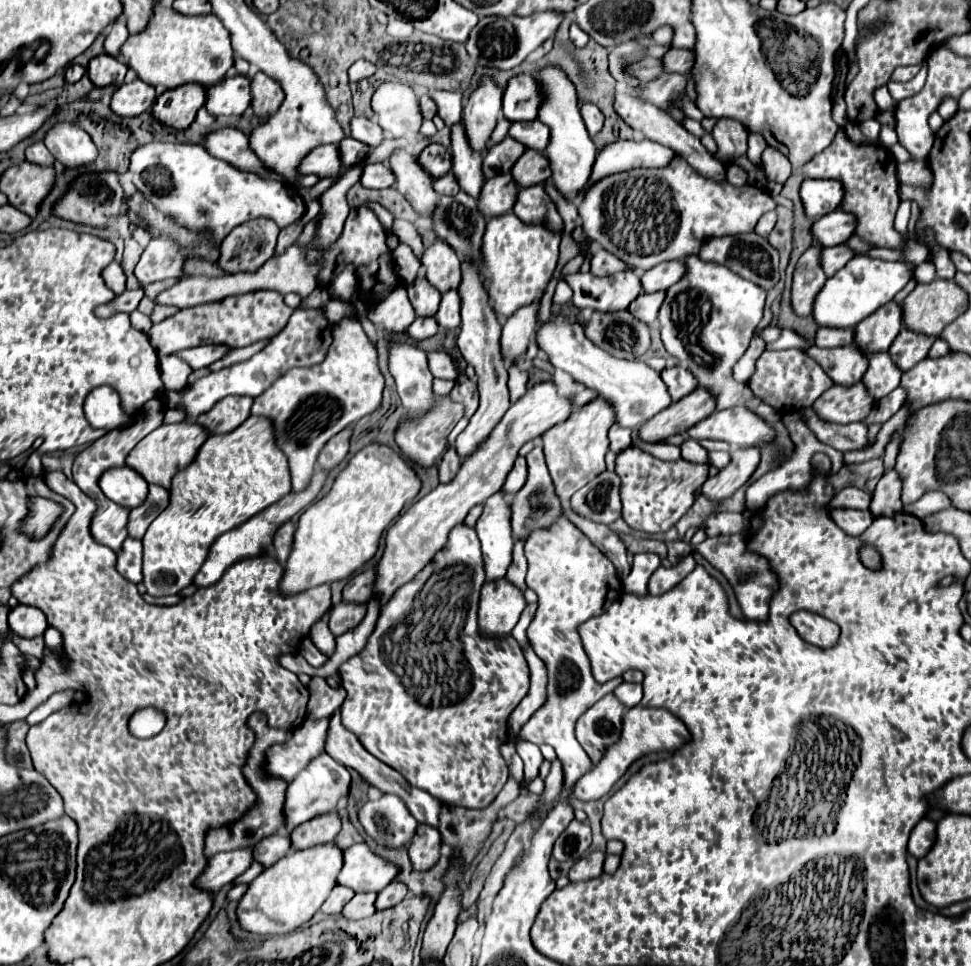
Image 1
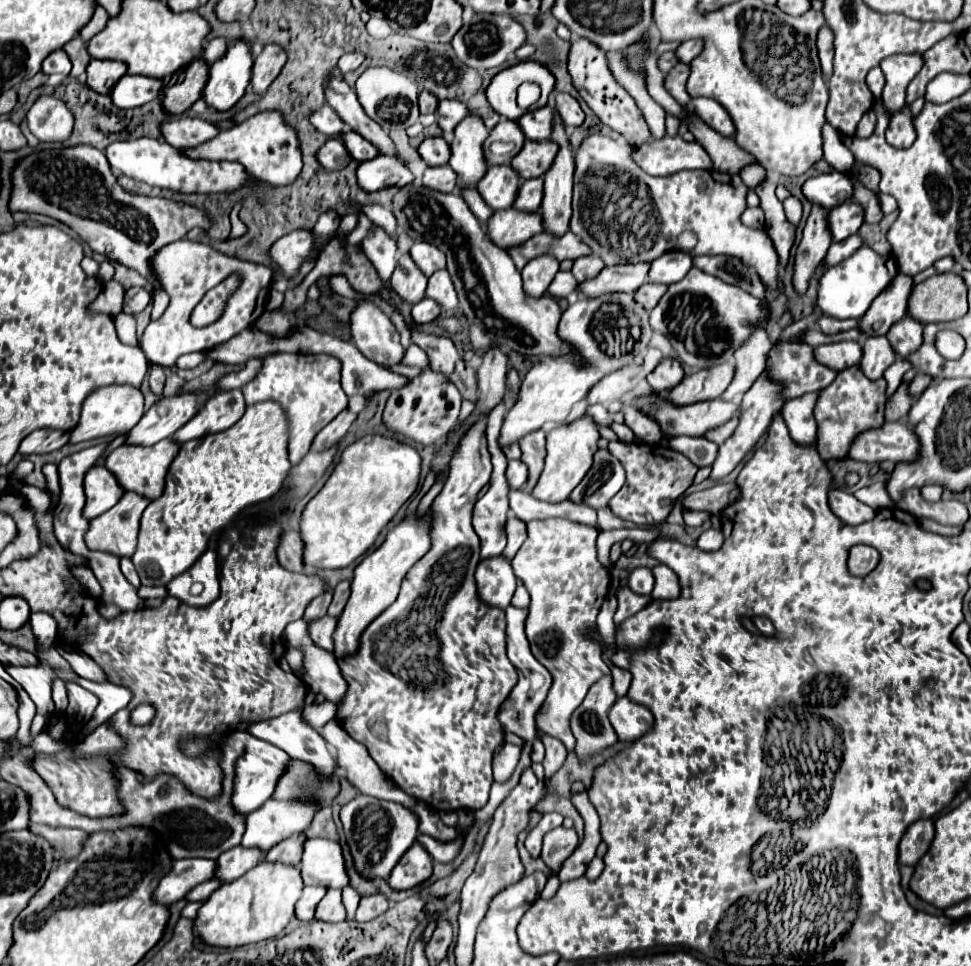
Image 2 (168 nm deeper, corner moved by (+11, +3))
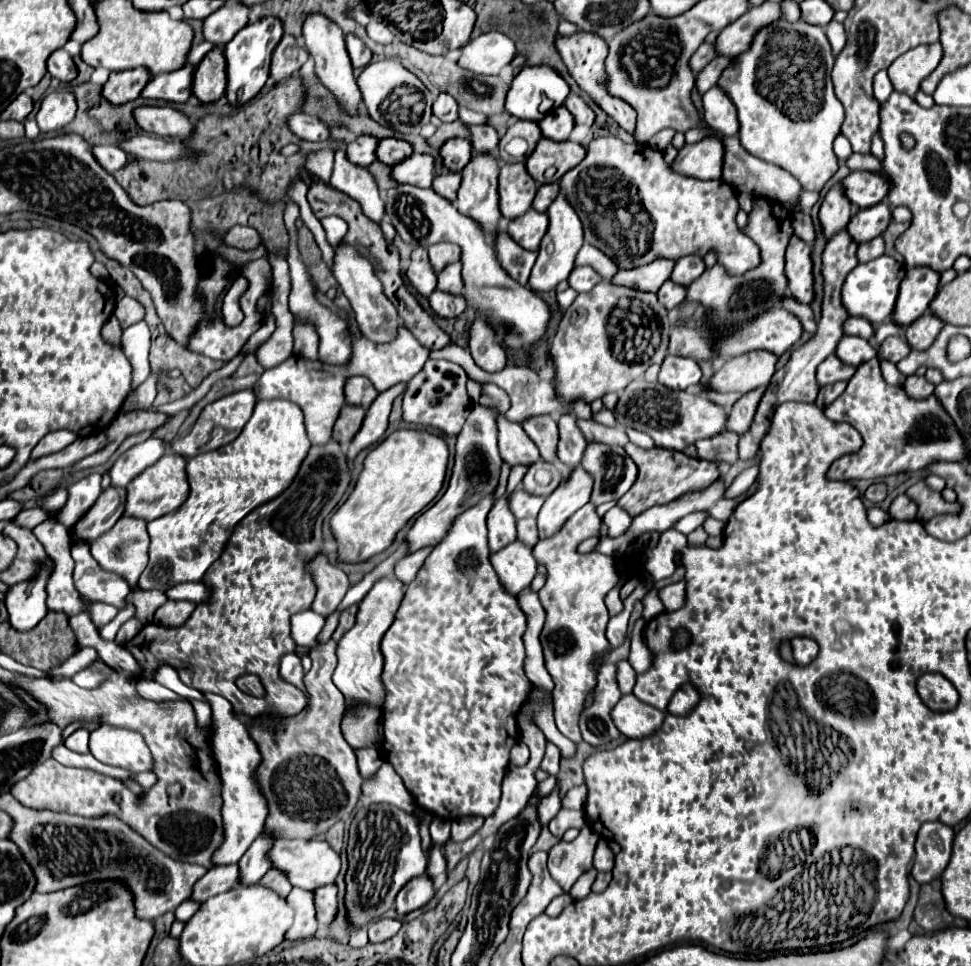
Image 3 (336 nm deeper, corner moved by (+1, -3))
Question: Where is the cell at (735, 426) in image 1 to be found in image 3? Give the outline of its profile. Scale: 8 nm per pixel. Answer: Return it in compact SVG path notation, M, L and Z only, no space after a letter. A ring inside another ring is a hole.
M638 378L626 386L622 396L616 402L614 416L618 420L618 426L634 428L644 434L648 434L658 448L668 450L684 450L688 444L694 444L700 438L712 438L720 434L726 428L726 410L714 402L710 402L706 396L690 394L690 392L674 392L660 382L646 382L644 378Z

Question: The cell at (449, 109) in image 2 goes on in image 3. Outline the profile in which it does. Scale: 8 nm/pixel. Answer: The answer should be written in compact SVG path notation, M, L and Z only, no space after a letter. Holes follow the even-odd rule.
M470 126L472 146L476 154L494 154L500 142L498 132L492 126Z

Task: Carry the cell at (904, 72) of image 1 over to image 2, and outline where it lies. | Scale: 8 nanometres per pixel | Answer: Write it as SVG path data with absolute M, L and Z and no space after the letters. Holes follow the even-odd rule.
M918 54L890 56L880 64L880 68L886 76L886 86L882 92L884 106L889 113L894 112L894 108L898 111L904 106L906 86L922 68L922 56L918 56Z

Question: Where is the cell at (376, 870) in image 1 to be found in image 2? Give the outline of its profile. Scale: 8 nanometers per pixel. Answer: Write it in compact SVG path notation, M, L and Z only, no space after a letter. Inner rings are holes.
M312 838L306 840L302 854L302 880L308 886L344 888L350 884L346 864L342 858L342 846L336 840Z

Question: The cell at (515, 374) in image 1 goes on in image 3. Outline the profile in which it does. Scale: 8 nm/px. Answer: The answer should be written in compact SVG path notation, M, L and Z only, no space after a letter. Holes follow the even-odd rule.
M500 498L488 514L488 544L490 552L498 552L506 544L516 540L516 518L508 508L508 500Z

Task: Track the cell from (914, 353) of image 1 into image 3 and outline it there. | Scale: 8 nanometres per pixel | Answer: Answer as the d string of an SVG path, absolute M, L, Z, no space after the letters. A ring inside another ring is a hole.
M928 310L906 328L906 340L914 350L926 350L936 340L942 326L944 322Z

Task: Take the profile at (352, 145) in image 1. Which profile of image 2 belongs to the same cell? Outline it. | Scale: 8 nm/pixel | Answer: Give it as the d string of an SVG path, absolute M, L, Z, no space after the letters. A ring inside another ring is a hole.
M348 130L342 134L342 142L346 146L346 150L350 152L350 156L356 162L364 162L364 160L372 160L378 156L378 150L374 150L374 146L370 146L370 142L366 142L360 134Z

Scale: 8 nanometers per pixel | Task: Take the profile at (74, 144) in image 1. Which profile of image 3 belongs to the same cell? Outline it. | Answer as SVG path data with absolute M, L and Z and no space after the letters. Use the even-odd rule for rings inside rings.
M52 92L42 100L36 122L42 132L58 132L74 120L76 100L72 92Z

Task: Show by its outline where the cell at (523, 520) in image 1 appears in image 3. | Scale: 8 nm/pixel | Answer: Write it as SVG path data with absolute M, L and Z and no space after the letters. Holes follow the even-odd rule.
M550 414L532 416L522 422L522 428L532 438L532 442L538 446L540 456L548 462L554 462L556 460L556 444L558 444L556 420Z

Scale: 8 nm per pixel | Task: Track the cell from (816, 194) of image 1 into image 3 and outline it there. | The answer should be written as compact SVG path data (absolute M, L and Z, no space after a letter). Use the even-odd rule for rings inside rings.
M852 172L848 178L842 180L850 202L858 204L860 208L870 208L882 202L890 194L890 180L880 172Z

